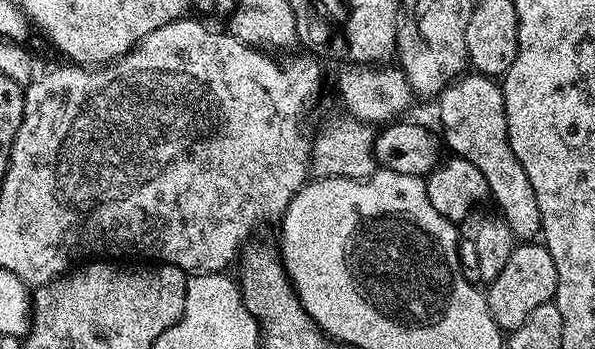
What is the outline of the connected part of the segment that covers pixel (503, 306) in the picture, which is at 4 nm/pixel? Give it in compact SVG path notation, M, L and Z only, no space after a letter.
M520 243L513 249L510 259L506 259L506 267L498 271L498 275L486 289L490 315L501 331L511 331L526 323L526 315L534 311L534 307L542 307L542 303L553 300L558 287L558 271L554 271L554 259L550 259L550 251L543 243Z

